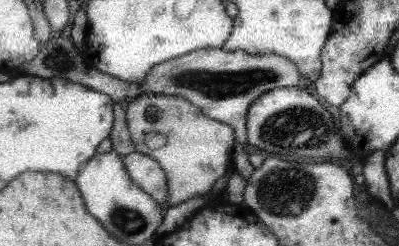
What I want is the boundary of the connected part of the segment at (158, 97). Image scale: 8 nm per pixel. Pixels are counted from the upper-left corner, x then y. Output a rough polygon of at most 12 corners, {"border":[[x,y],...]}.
{"border":[[187,99],[125,106],[135,152],[166,177],[166,208],[226,174],[232,129]]}

